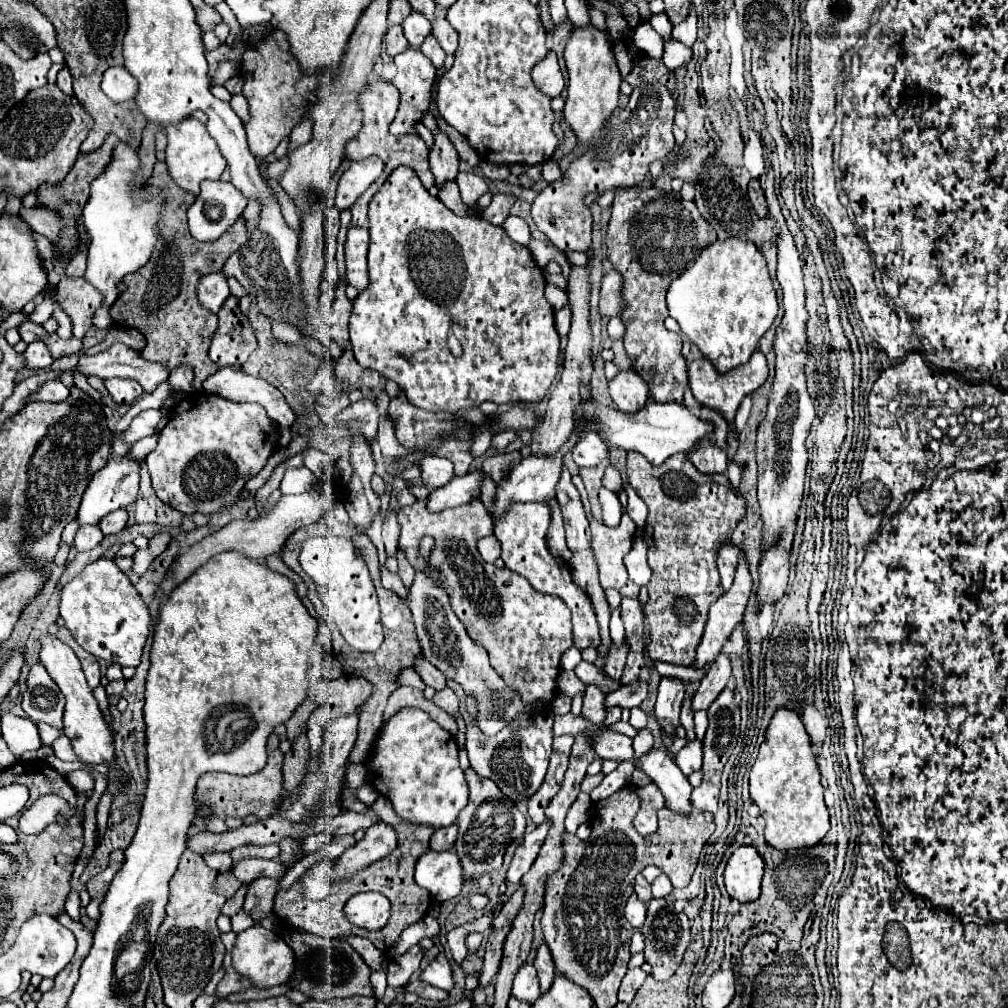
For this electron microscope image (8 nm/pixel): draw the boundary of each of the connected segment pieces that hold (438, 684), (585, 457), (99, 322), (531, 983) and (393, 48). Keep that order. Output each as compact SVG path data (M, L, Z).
M424 656L418 658L416 672L418 672L418 674L422 676L422 680L424 680L428 686L432 686L436 692L440 692L440 690L446 688L446 676L444 676L442 672L438 672L434 666L430 666L430 662L428 662Z
M594 430L582 434L580 442L574 446L572 454L576 454L576 464L580 468L588 468L588 466L596 466L598 462L602 462L604 458L608 458L608 448L604 446L604 442L598 438L598 434L594 434Z
M100 308L100 310L96 312L96 316L94 316L92 324L94 324L96 328L110 330L110 328L112 328L112 322L110 322L110 318L108 318L108 308Z
M524 964L518 970L518 974L514 978L512 994L518 1000L536 1002L536 998L540 996L540 984L538 984L538 976L536 976L536 970L534 970L534 964Z
M398 24L396 26L390 26L390 30L386 34L386 52L388 52L388 56L394 58L396 54L400 54L406 48L408 48L408 42L404 38L402 28Z

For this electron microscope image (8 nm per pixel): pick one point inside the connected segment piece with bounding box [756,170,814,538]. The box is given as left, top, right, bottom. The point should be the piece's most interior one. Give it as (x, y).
(781, 453)

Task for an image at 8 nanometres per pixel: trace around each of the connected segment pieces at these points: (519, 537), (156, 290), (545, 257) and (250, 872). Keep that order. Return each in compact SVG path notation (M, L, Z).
M517 502L498 519L494 526L494 536L502 544L502 560L508 570L524 576L538 592L558 596L572 612L572 640L574 648L598 648L600 646L600 626L596 622L594 606L590 606L590 596L574 586L572 574L566 564L556 560L546 548L546 532L550 526L550 508L540 502Z
M156 162L154 172L150 176L150 186L156 186L164 194L162 206L162 230L158 250L150 256L150 262L142 266L142 270L124 276L126 290L110 308L110 318L118 326L136 328L144 334L146 346L138 352L142 358L150 362L162 362L170 368L178 364L190 364L194 368L194 388L202 392L202 382L214 374L216 364L208 358L210 338L218 326L218 316L204 306L200 306L196 296L196 284L202 276L210 272L218 272L226 258L240 250L240 246L248 240L244 218L240 218L220 240L214 242L198 242L190 236L186 224L186 210L196 200L196 196L184 192L170 178L166 164Z
M532 237L529 243L529 250L539 267L546 266L550 261L555 261L560 264L562 274L568 280L571 266L556 247L549 246L541 240Z
M252 858L252 860L242 860L234 862L230 872L243 884L249 884L259 876L280 876L282 874L282 864L276 860L262 860L262 858Z

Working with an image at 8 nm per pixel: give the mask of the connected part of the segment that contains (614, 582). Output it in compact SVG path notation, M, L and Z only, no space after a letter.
M586 508L586 512L588 512L588 520L590 520L590 530L592 530L592 550L594 550L594 556L598 562L600 584L604 590L606 588L620 590L628 580L622 558L632 548L632 536L634 536L636 524L628 514L624 514L618 528L608 528L608 526L596 522L588 508Z

